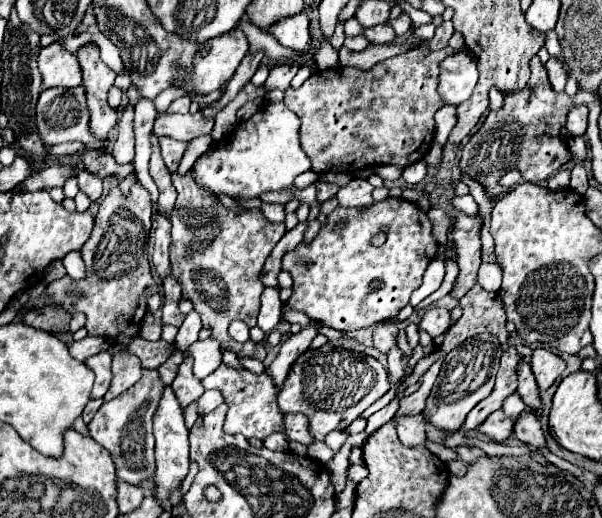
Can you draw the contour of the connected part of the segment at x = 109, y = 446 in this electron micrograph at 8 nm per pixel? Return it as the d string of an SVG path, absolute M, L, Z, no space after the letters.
M142 370L142 378L116 396L110 402L104 402L92 422L88 424L90 436L104 446L114 464L116 464L116 474L120 480L140 486L144 490L150 490L150 480L154 476L154 436L152 436L152 416L158 406L158 400L162 396L164 384L158 376L158 370Z

